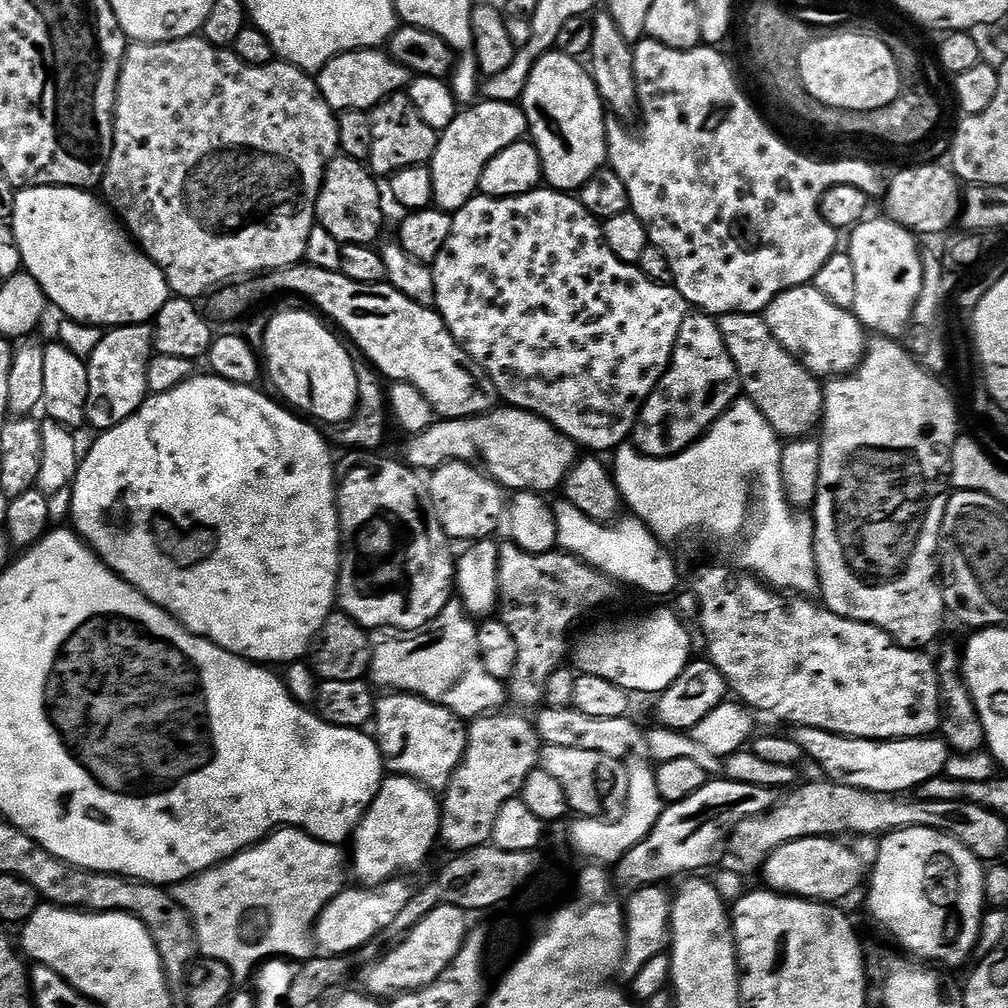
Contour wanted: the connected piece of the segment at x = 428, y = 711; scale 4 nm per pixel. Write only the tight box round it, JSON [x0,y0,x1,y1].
[374,692,468,794]

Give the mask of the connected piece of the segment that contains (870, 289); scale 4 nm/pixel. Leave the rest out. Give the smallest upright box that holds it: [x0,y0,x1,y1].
[846,218,924,338]

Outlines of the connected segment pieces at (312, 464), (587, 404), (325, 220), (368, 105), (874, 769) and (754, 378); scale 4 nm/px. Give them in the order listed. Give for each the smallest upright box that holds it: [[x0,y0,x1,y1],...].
[[70,378,338,666],[430,186,690,454],[316,154,384,245],[318,48,410,114],[794,728,950,794],[718,312,824,440]]

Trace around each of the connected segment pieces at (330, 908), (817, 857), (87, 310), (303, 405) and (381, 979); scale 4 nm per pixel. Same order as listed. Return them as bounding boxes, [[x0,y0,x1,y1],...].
[[314,878,414,958],[763,836,862,904],[10,188,170,330],[262,311,358,426],[360,904,470,998]]

